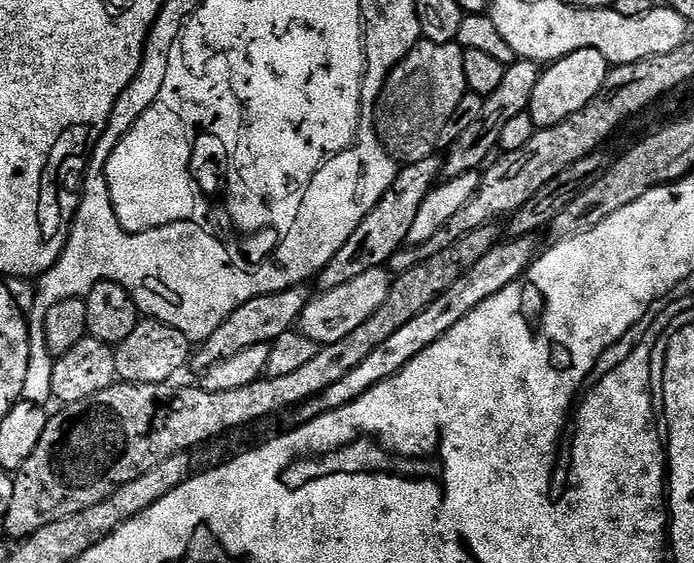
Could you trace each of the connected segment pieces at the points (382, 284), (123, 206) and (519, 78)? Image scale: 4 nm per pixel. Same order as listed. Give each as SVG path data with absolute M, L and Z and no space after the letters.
M384 268L366 270L366 274L358 274L354 282L346 282L346 286L338 286L329 292L321 291L320 296L313 295L308 305L302 310L298 321L298 331L306 334L306 338L314 338L314 342L321 346L338 342L338 338L346 338L366 318L386 302L386 294L390 294L393 277Z
M150 105L118 142L104 170L118 222L125 232L149 235L158 230L164 236L174 222L188 217L192 210L190 184L194 178L187 164L188 146L180 120L172 110Z
M519 58L501 71L504 73L501 74L496 89L493 92L491 89L487 93L482 106L482 114L478 114L478 119L447 148L446 155L442 160L444 180L458 178L458 174L483 169L489 163L490 157L497 151L502 130L506 130L506 126L511 120L521 119L527 113L528 103L534 94L534 86L538 86L541 71L541 65L535 64L532 60Z

